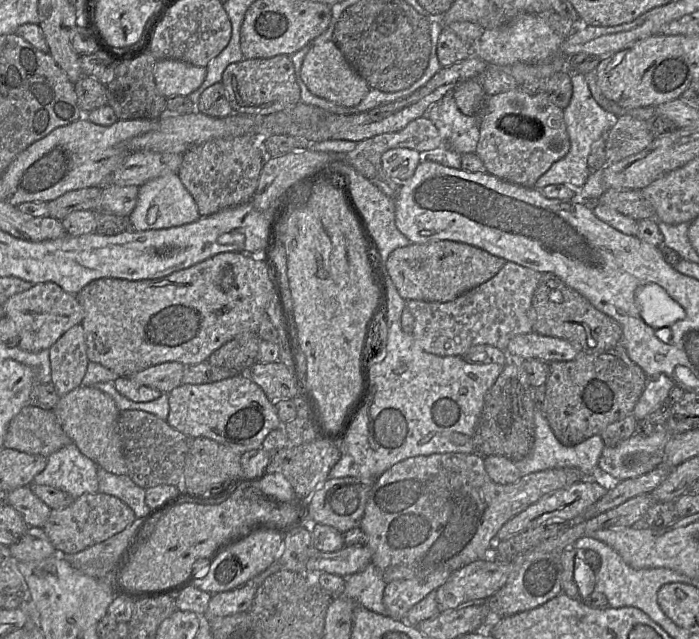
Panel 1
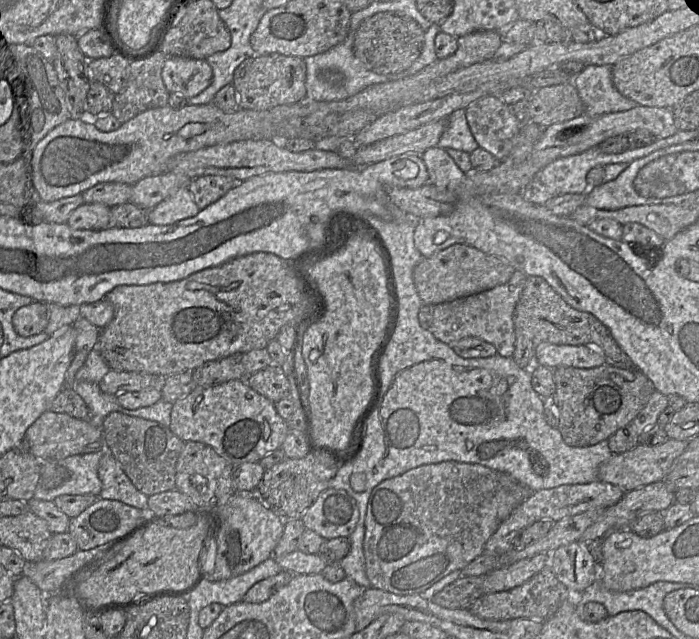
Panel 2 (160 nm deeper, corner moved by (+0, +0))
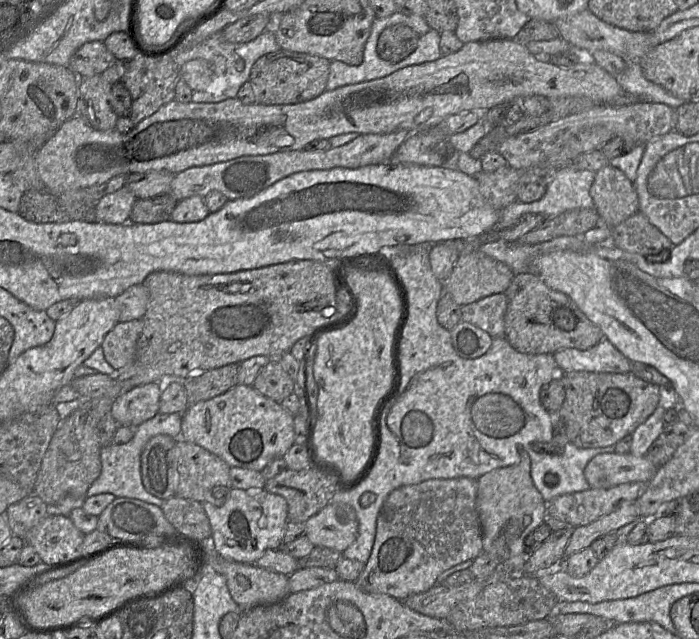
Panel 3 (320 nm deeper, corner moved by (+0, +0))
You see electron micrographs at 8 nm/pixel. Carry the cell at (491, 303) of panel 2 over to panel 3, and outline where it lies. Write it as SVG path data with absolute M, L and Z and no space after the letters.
M493 294L461 306L461 321L481 328L492 338L505 337L506 309L506 294Z

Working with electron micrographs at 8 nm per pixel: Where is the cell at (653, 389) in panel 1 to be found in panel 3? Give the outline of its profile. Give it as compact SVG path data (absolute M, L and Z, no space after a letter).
M665 398L647 420L639 425L632 435L632 444L629 453L635 456L645 456L651 444L662 434L664 428L663 415L670 403L670 398Z

